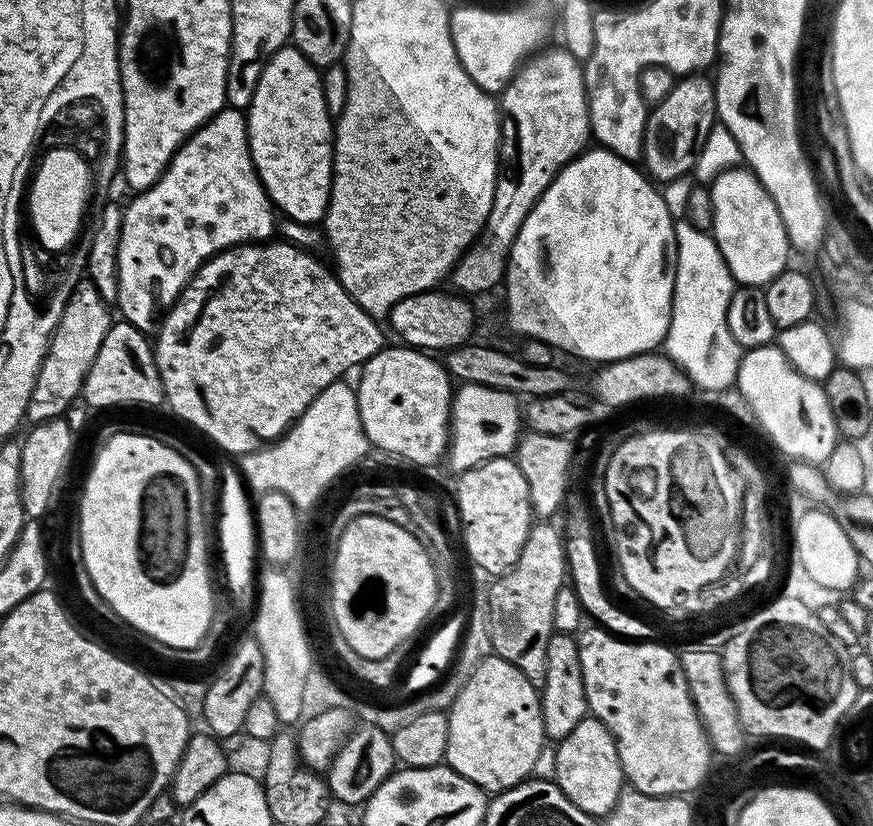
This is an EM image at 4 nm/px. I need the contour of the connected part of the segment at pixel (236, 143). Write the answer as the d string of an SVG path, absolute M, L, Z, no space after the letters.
M225 106L197 128L172 155L159 180L139 193L140 208L132 208L129 212L127 209L123 213L114 281L120 287L121 306L129 308L132 314L155 317L158 306L150 304L156 304L152 300L156 282L158 290L164 286L162 290L175 301L205 260L236 246L236 238L228 236L230 215L227 212L192 212L192 220L184 220L182 216L172 220L150 220L150 212L168 212L166 208L184 204L184 200L200 200L200 190L264 190L256 167L252 165L252 152L248 149L248 121L241 109Z

